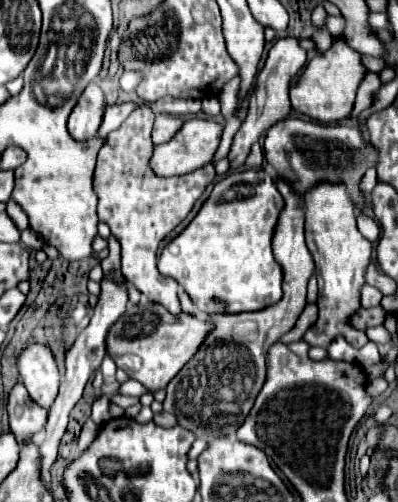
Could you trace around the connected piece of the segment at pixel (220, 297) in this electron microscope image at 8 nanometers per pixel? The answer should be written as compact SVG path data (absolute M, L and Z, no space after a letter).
M263 168L227 174L191 224L163 248L159 272L177 280L197 308L209 314L249 312L277 302L283 270L273 258L271 238L283 206L283 196Z

